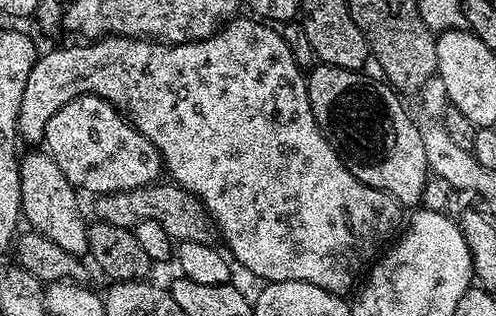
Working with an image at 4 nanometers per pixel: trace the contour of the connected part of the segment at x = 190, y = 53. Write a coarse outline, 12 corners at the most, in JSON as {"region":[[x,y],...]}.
{"region":[[275,25],[41,53],[96,94],[237,267],[347,295],[402,207],[346,168]]}

